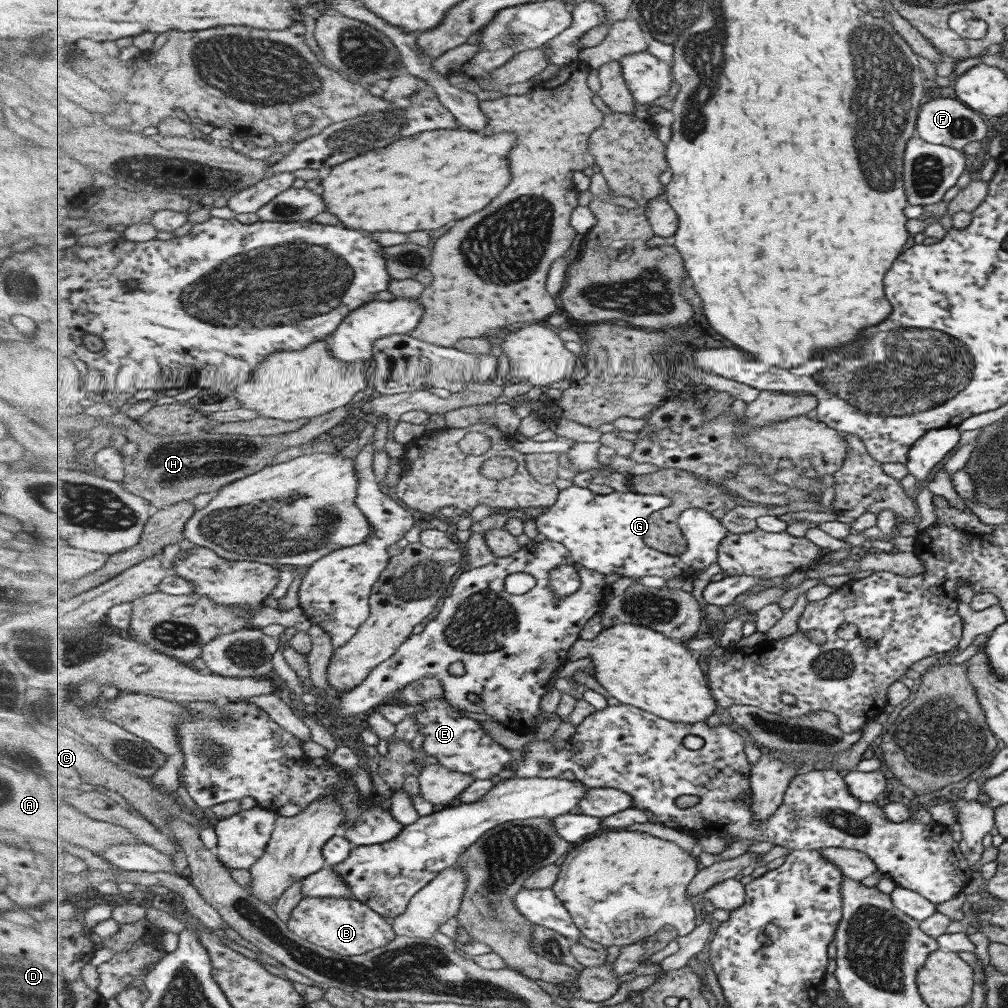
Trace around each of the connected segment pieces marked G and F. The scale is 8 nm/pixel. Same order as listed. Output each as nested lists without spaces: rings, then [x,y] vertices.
[[[577,485],[560,490],[557,502],[536,512],[533,517],[538,532],[543,533],[549,540],[563,543],[572,554],[570,564],[558,566],[551,575],[551,584],[558,592],[559,599],[575,594],[575,591],[581,590],[584,585],[584,582],[577,580],[575,566],[598,570],[604,575],[619,574],[621,577],[660,576],[671,580],[682,576],[691,581],[695,580],[698,573],[717,562],[717,548],[730,533],[711,511],[676,505],[667,496],[640,494],[630,490],[601,495]]]
[[[927,97],[916,114],[914,136],[923,142],[939,143],[961,151],[965,144],[973,142],[973,140],[980,141],[985,134],[987,134],[987,128],[983,119],[978,116],[977,112],[959,102],[957,98]]]

